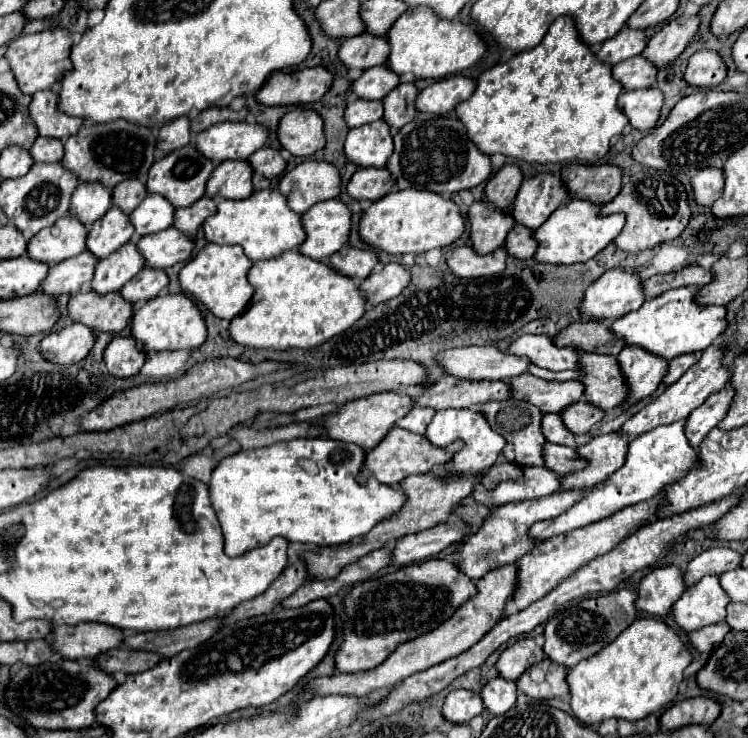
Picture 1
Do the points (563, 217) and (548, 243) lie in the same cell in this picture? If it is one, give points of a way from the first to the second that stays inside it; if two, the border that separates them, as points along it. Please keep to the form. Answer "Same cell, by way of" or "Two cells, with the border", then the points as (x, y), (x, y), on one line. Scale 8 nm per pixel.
Same cell, by way of (553, 230)

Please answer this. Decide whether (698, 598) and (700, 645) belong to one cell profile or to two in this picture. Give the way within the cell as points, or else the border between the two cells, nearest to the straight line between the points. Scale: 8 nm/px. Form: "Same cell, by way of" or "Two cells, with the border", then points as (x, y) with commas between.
Two cells, with the border (688, 634), (692, 633), (693, 631), (696, 631), (697, 629), (701, 629), (701, 627), (706, 627), (715, 623), (726, 622)

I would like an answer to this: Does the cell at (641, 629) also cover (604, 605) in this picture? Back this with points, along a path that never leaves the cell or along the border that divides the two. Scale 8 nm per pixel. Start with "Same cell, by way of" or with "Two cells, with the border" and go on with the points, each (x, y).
Two cells, with the border (611, 643), (616, 641), (617, 637), (622, 632), (625, 632), (625, 629), (628, 629), (629, 625), (633, 624), (633, 621), (638, 619), (639, 615)

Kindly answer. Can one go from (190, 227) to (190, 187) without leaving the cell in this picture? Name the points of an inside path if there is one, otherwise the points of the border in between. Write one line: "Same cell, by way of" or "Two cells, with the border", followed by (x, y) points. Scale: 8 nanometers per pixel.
Two cells, with the border (176, 208), (189, 207), (189, 205), (193, 205), (195, 201), (198, 201), (199, 199), (201, 199), (201, 197), (204, 197), (206, 194)

